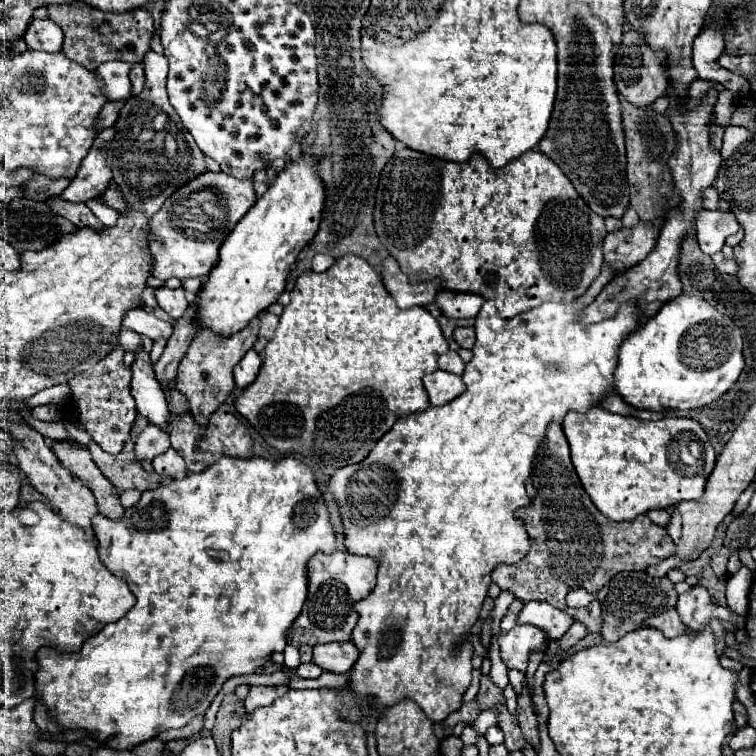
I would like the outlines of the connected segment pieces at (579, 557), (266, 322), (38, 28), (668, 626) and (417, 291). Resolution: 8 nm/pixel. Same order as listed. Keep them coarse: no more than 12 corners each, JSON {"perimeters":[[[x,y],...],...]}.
{"perimeters":[[[548,426],[522,512],[532,548],[492,582],[600,632],[596,594],[676,546],[646,514],[614,522],[578,480]],[[270,312],[260,316],[260,332],[254,344],[258,354],[264,352],[274,336],[278,316]],[[48,18],[28,24],[24,42],[30,50],[60,52],[64,34]],[[666,610],[644,620],[642,626],[658,628],[666,638],[684,634],[678,612]],[[396,260],[382,262],[384,288],[400,308],[426,306],[438,280],[410,284]]]}

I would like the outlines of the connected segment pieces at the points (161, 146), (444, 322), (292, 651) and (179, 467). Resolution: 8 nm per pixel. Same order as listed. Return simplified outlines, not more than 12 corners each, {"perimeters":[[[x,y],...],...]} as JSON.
{"perimeters":[[[166,56],[124,104],[108,154],[132,208],[154,216],[206,170],[168,102]],[[438,316],[442,332],[452,340],[452,332],[458,326],[472,326],[474,318],[452,320]],[[292,644],[284,650],[284,664],[288,668],[300,666],[298,648]],[[174,448],[152,460],[162,476],[180,476],[184,458]]]}

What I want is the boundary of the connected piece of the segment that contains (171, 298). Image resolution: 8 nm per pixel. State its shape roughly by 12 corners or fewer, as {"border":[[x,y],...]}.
{"border":[[158,288],[158,306],[172,318],[188,310],[186,290]]}

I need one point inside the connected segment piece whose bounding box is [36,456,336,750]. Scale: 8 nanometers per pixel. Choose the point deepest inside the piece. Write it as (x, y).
(217, 561)

